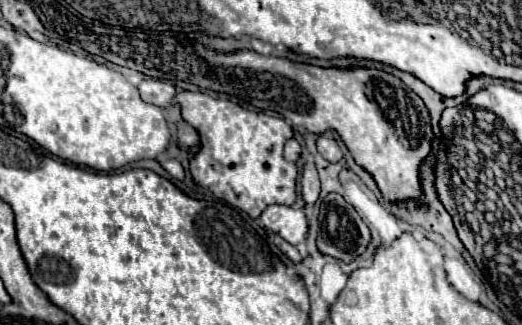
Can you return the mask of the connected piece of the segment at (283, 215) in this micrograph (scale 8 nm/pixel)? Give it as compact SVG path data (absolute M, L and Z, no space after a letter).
M268 206L260 218L260 226L266 226L274 234L282 236L290 244L302 244L306 240L308 222L304 210L294 210L290 206Z

